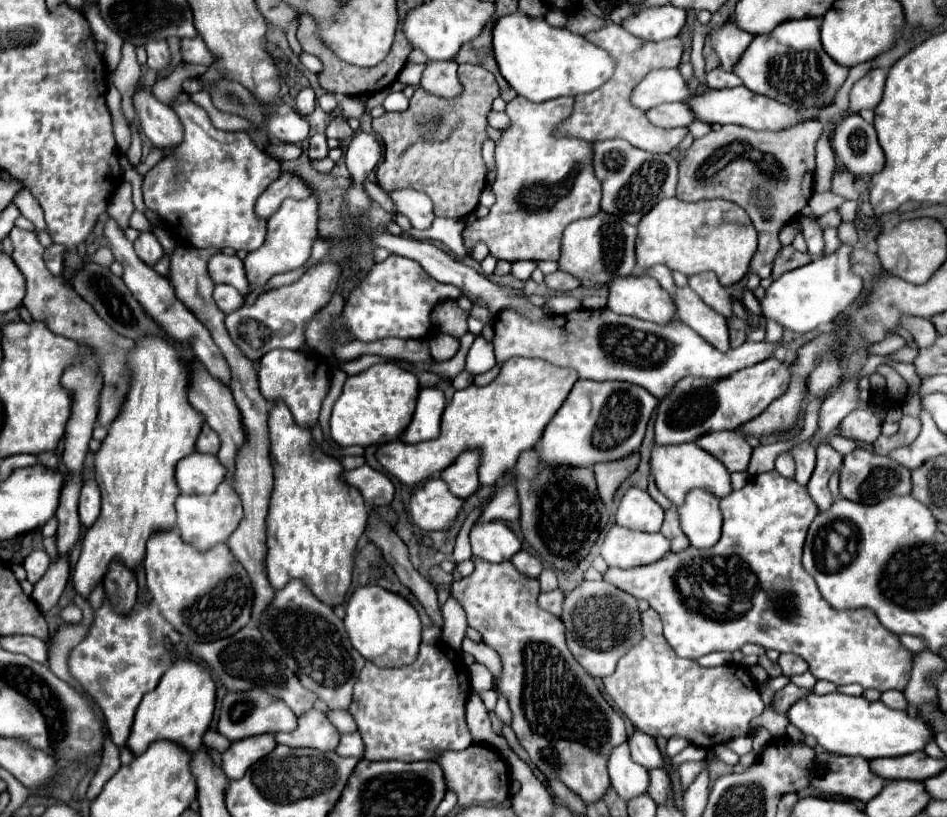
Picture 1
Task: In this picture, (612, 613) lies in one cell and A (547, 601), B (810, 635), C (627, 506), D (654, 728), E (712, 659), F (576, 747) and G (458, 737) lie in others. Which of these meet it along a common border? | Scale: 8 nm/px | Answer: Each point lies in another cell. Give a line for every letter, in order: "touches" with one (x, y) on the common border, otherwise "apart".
A: touches (562, 607)
B: touches (621, 589)
C: apart
D: touches (629, 648)
E: apart
F: touches (572, 653)
G: apart

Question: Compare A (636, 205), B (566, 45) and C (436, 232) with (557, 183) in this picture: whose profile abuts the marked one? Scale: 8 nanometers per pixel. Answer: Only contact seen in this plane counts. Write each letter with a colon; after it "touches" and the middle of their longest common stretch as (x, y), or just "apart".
A: touches (596, 177)
B: touches (540, 101)
C: touches (463, 240)

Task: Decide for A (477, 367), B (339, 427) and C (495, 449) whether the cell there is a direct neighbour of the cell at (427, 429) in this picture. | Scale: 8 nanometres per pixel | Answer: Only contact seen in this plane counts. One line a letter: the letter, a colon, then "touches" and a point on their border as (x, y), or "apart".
A: apart
B: touches (412, 415)
C: touches (428, 439)

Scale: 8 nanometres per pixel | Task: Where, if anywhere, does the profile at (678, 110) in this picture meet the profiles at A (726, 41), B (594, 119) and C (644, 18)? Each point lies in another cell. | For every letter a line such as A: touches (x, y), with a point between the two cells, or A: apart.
A: apart
B: touches (661, 126)
C: apart

